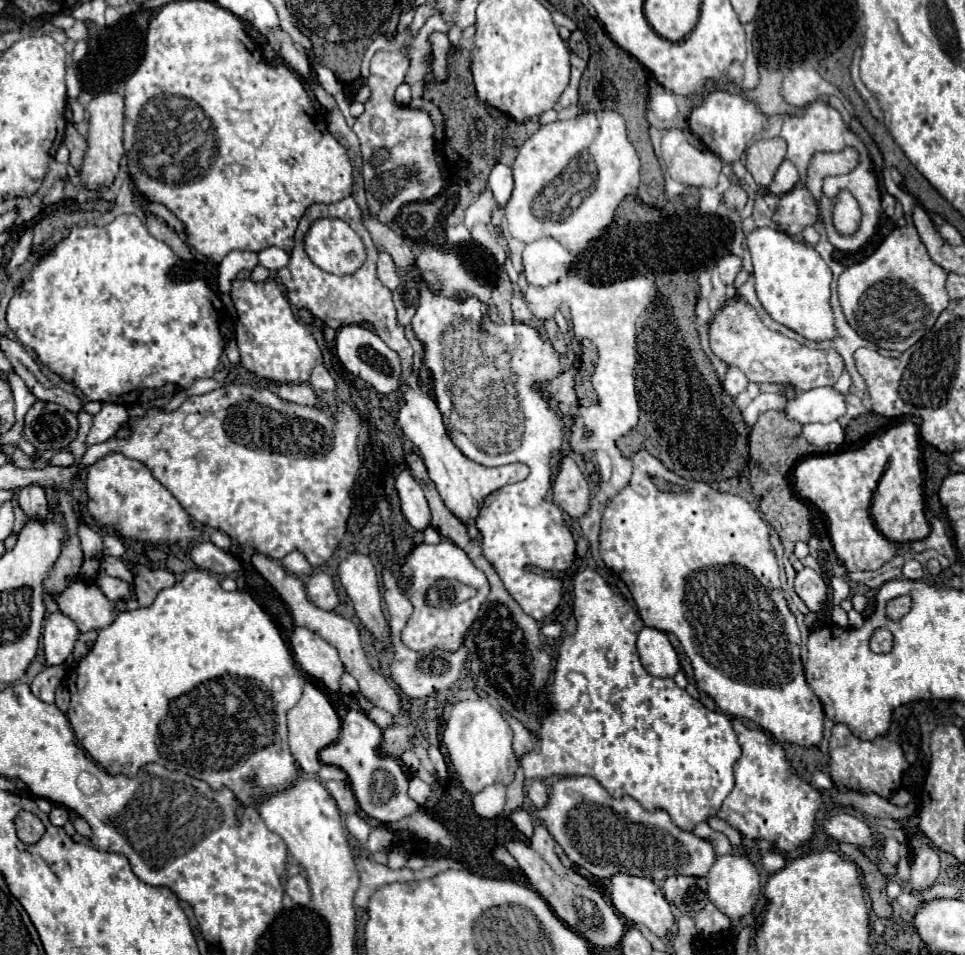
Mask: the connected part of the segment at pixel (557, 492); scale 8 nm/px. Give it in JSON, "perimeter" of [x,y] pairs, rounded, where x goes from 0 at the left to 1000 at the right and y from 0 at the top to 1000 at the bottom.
{"perimeter":[[[584,476],[580,481],[580,491],[572,506],[572,520],[574,527],[595,543],[607,537],[611,527],[611,506],[593,479]]]}

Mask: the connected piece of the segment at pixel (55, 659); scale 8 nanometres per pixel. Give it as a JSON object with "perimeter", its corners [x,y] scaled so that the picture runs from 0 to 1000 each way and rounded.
{"perimeter":[[[60,640],[48,648],[44,675],[48,696],[64,696],[77,680],[77,671],[83,667],[83,661],[75,648],[62,644]]]}

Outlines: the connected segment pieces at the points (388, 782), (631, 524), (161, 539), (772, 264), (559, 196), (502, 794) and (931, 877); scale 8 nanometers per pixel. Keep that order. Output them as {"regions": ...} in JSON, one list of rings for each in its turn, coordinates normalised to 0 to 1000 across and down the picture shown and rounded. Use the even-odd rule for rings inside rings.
{"regions":[[[[363,745],[354,755],[354,765],[348,778],[340,780],[332,786],[334,799],[344,799],[359,807],[363,816],[363,824],[369,832],[373,847],[394,862],[415,860],[417,855],[429,851],[433,843],[423,835],[423,814],[417,809],[412,795],[404,791],[396,791],[388,778],[396,778],[396,763],[379,751],[375,745]]],[[[657,493],[655,504],[630,527],[630,531],[624,539],[620,575],[622,575],[622,585],[628,590],[628,594],[638,598],[645,604],[645,608],[651,613],[665,650],[669,654],[680,654],[684,661],[692,661],[703,667],[709,684],[713,686],[713,690],[717,694],[721,719],[725,724],[736,728],[750,747],[761,747],[759,751],[779,753],[790,763],[798,765],[798,770],[804,776],[817,776],[817,778],[825,778],[831,782],[844,782],[852,776],[854,745],[852,745],[848,730],[844,728],[844,724],[839,721],[839,717],[835,715],[835,709],[833,709],[833,701],[829,694],[829,659],[825,654],[825,646],[821,644],[821,640],[817,638],[817,631],[812,627],[810,613],[808,613],[806,587],[804,587],[804,581],[802,581],[802,575],[800,575],[796,562],[798,562],[796,548],[788,541],[788,537],[773,523],[769,523],[765,518],[742,514],[740,510],[736,510],[730,504],[719,504],[719,510],[713,516],[696,518],[696,516],[688,516],[688,514],[680,512],[674,497],[669,497],[667,493]]],[[[124,474],[112,476],[91,489],[89,516],[91,539],[128,562],[155,571],[184,569],[189,573],[197,573],[199,566],[207,562],[207,554],[199,552],[197,539],[187,531],[180,518],[158,499],[153,489]]],[[[785,238],[773,246],[773,259],[781,277],[783,309],[798,332],[827,351],[854,357],[866,351],[862,324],[860,324],[860,294],[862,284],[844,263],[844,259],[833,254],[821,254],[817,246],[800,238]]],[[[624,114],[560,133],[539,154],[531,183],[533,200],[524,213],[523,231],[531,267],[541,269],[545,254],[562,248],[572,248],[591,265],[601,265],[634,234],[642,210],[659,202],[663,166],[649,143],[647,123],[640,116]],[[582,181],[584,190],[574,190]]],[[[518,822],[504,824],[502,828],[497,828],[489,835],[491,849],[499,858],[510,858],[510,855],[522,853],[522,839],[524,839],[524,824],[518,824]]],[[[955,885],[945,904],[945,920],[943,920],[945,933],[953,935],[966,929],[968,923],[972,920],[972,912],[974,912],[974,899],[970,891],[962,885]]]]}

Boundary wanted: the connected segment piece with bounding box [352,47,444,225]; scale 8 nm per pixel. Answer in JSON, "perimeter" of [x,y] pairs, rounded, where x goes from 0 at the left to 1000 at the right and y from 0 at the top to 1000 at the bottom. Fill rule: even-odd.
{"perimeter":[[[421,49],[412,53],[388,55],[381,81],[381,91],[385,93],[385,102],[379,108],[379,116],[369,125],[365,133],[375,152],[375,169],[377,169],[375,185],[377,185],[381,221],[398,236],[406,236],[419,215],[429,210],[446,210],[460,198],[460,185],[452,171],[448,123],[437,114],[415,112],[408,106],[408,95],[419,85],[423,68],[425,68],[425,58]],[[396,194],[398,194],[398,221],[396,221]]]}

